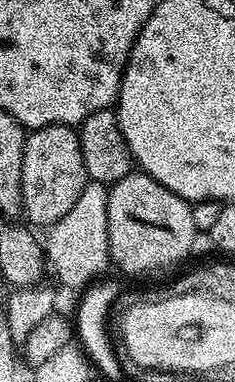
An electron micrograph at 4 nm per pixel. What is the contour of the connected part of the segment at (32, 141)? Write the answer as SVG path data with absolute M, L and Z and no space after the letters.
M58 124L36 128L24 139L21 158L22 215L31 226L50 226L65 214L69 214L73 202L81 198L81 190L87 185L85 158L81 158L81 142L78 131L72 125Z

